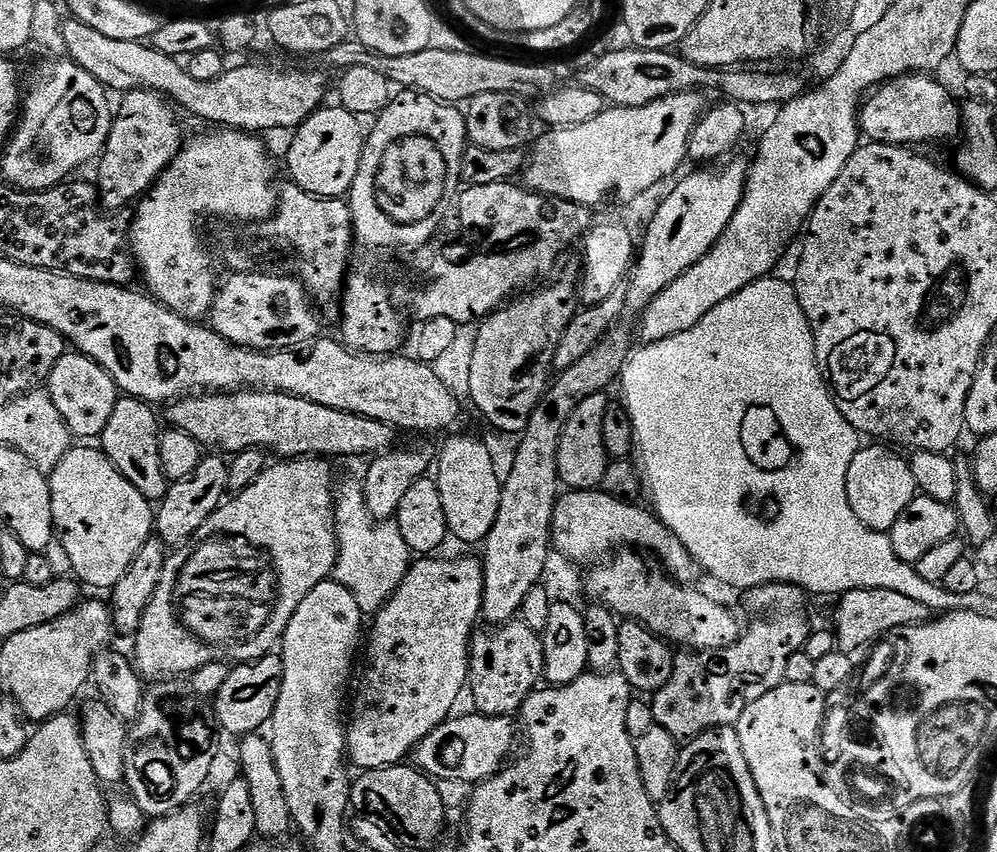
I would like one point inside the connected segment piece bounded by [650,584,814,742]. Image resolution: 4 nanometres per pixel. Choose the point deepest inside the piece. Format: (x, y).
(709, 688)

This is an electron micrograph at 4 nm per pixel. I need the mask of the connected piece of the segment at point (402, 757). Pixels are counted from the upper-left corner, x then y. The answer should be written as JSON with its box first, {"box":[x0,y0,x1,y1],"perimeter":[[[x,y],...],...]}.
{"box":[346,558,484,769],"perimeter":[[[420,558],[413,563],[396,593],[376,613],[372,633],[369,636],[367,633],[368,661],[352,704],[352,724],[350,720],[346,728],[346,756],[352,764],[357,764],[357,769],[388,768],[407,761],[422,738],[452,716],[455,698],[465,691],[470,645],[476,620],[481,619],[484,566],[479,559],[436,559],[440,558]]]}

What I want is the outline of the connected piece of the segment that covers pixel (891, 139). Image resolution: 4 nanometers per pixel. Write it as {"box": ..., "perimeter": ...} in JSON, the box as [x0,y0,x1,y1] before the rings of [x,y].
{"box":[860,74,962,146],"perimeter":[[[909,74],[887,80],[863,101],[860,130],[877,144],[920,146],[927,140],[948,140],[962,132],[962,108],[956,100],[928,74]]]}

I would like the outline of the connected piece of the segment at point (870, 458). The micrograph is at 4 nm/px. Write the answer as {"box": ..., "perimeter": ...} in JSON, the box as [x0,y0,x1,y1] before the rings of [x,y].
{"box":[846,446,918,533],"perimeter":[[[862,446],[858,454],[854,454],[854,462],[850,462],[850,470],[846,474],[846,494],[850,498],[850,506],[854,514],[867,527],[875,532],[891,533],[894,522],[898,522],[898,514],[910,506],[910,502],[918,495],[918,489],[911,473],[911,466],[907,459],[900,457],[899,451],[891,452],[888,446]]]}

